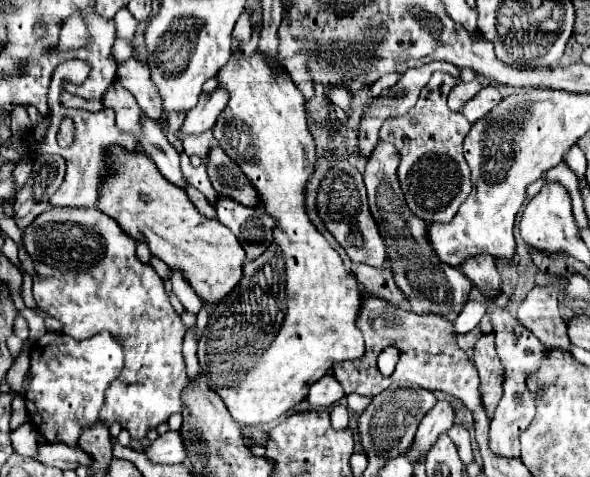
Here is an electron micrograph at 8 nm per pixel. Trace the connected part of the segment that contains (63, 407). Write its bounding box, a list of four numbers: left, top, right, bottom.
[24,331,124,447]

